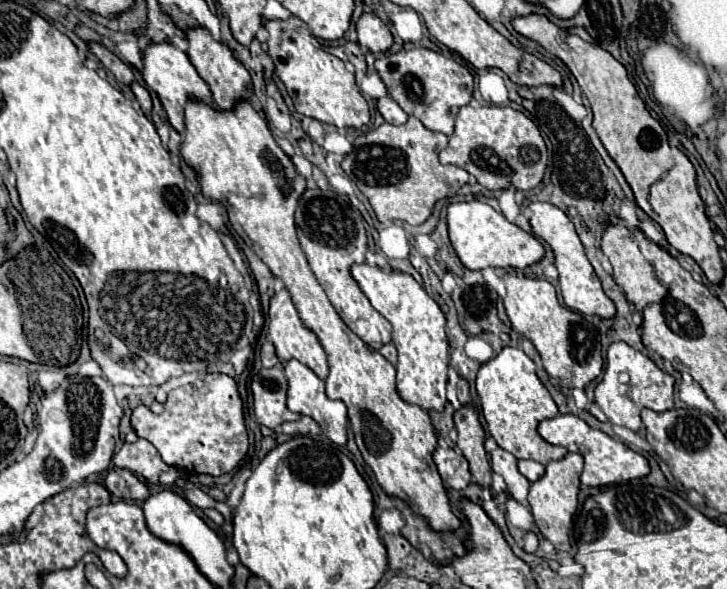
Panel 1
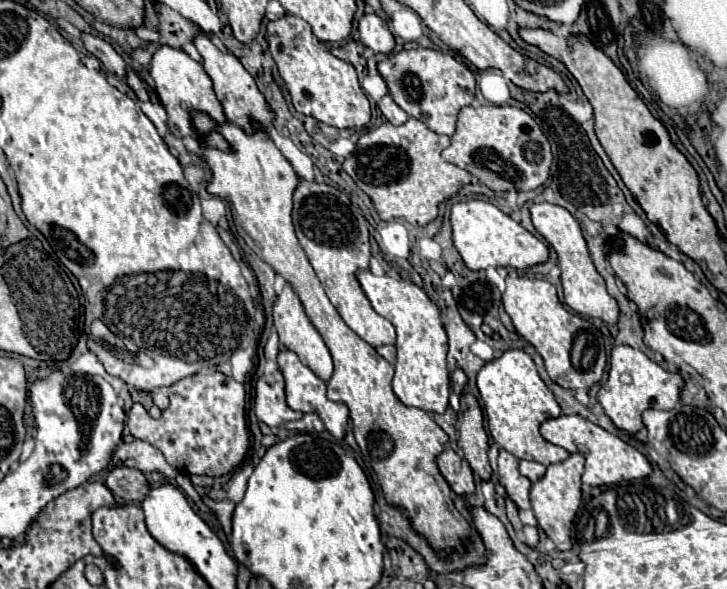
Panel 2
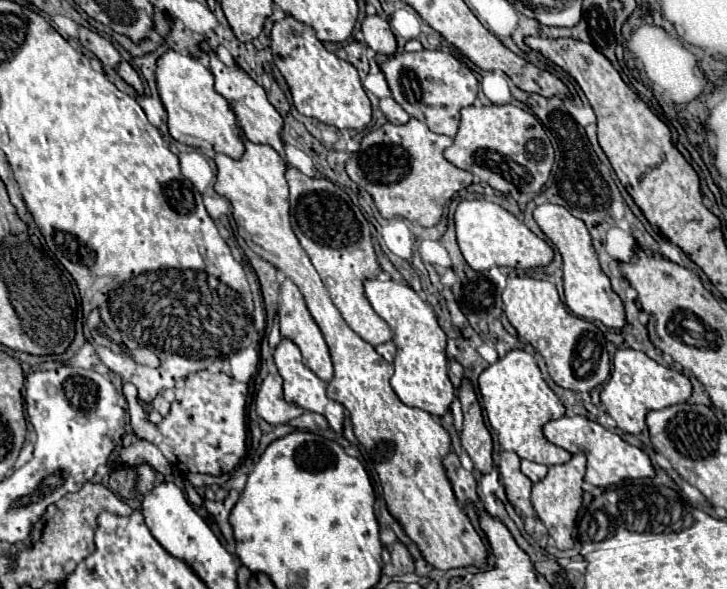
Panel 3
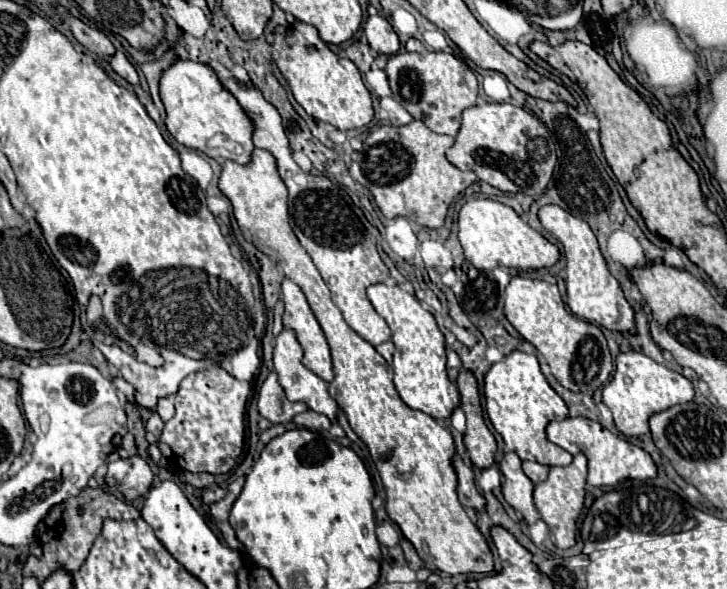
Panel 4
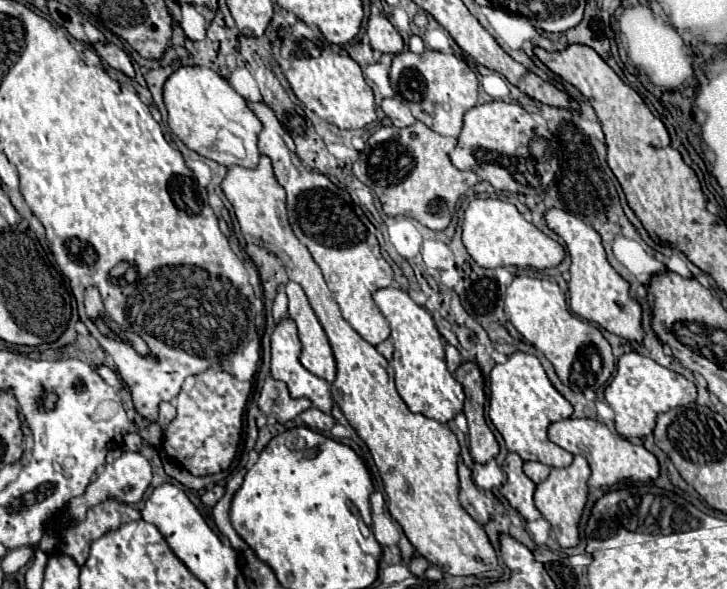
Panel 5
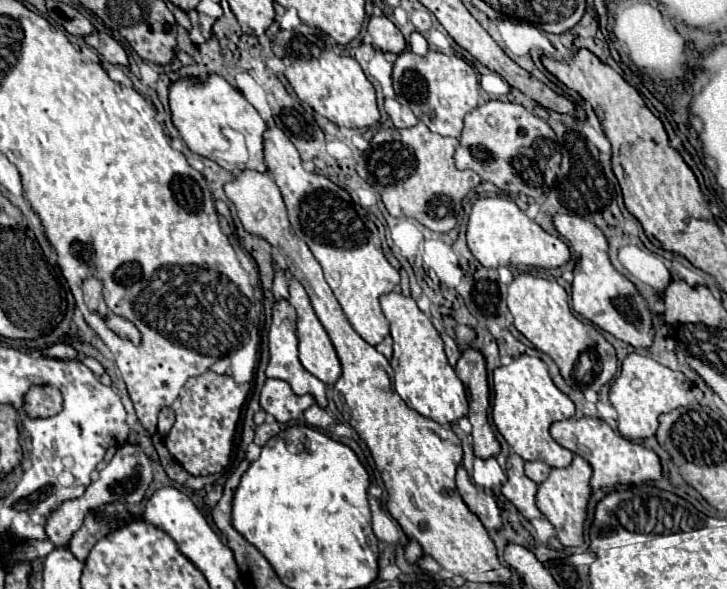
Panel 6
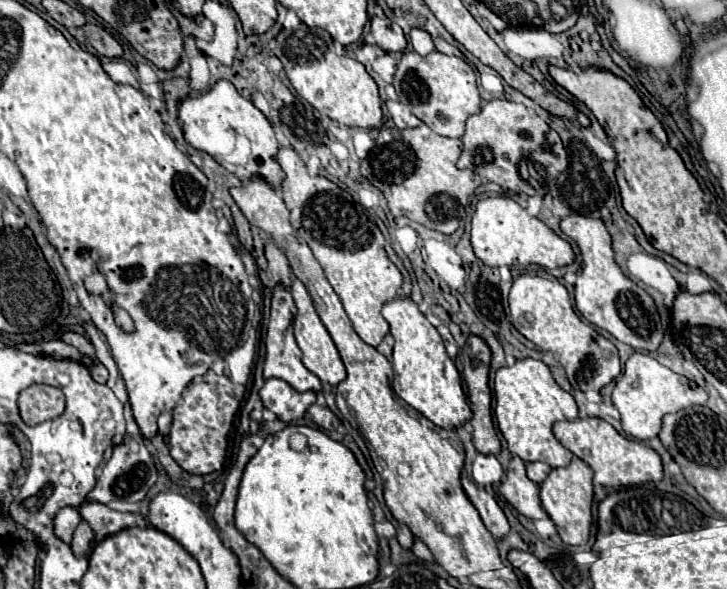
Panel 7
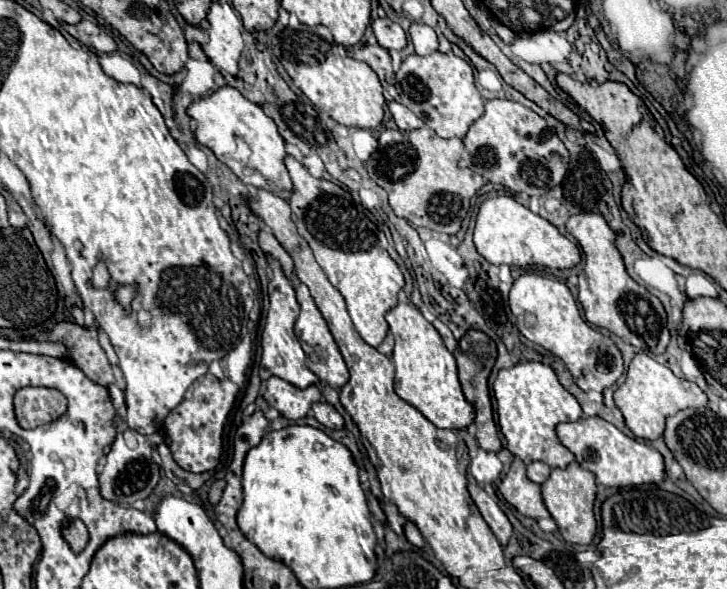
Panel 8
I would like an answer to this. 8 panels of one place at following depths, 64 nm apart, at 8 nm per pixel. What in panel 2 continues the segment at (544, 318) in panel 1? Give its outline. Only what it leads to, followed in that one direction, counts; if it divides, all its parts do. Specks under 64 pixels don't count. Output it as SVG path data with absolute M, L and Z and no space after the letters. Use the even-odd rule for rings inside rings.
M508 276L502 304L506 314L512 318L516 332L540 352L546 364L546 372L556 384L570 390L578 390L578 388L588 390L592 384L600 382L606 368L602 334L582 316L568 312L560 304L556 288L548 280ZM572 344L574 344L574 364L572 364Z

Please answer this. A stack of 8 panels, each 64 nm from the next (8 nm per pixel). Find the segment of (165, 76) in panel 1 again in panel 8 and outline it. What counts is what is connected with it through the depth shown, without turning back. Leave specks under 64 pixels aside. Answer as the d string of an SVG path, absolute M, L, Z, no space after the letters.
M226 84L210 96L194 100L186 112L196 122L196 142L210 148L216 158L226 164L246 186L264 188L272 194L288 198L290 176L286 174L286 166L282 166L282 158L286 156L284 140L274 120L268 118L258 104L246 100L236 88Z

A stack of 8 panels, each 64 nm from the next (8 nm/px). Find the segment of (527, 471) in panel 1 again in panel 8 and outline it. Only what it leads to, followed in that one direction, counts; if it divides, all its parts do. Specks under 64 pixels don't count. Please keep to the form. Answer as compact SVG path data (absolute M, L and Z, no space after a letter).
M532 462L532 464L528 464L528 478L536 484L542 484L550 476L550 470L552 468L544 462Z

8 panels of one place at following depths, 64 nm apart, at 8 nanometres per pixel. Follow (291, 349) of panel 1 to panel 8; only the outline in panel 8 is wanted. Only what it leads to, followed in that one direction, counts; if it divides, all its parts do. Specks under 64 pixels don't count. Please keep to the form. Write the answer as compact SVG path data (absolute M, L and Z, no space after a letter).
M300 284L296 288L296 300L300 304L300 316L296 320L294 330L296 330L296 338L302 346L302 350L306 352L306 366L322 382L328 382L332 388L342 388L350 378L348 368L344 364L344 358L342 358L342 354L340 354L340 350L338 350L338 346L336 346L336 342L334 342L334 338L332 338L332 334L330 334L330 330L328 330L328 326L326 326L326 322L320 314L320 310L316 308L316 304L314 304L314 300L312 300L312 296L310 296L310 292L304 284Z

